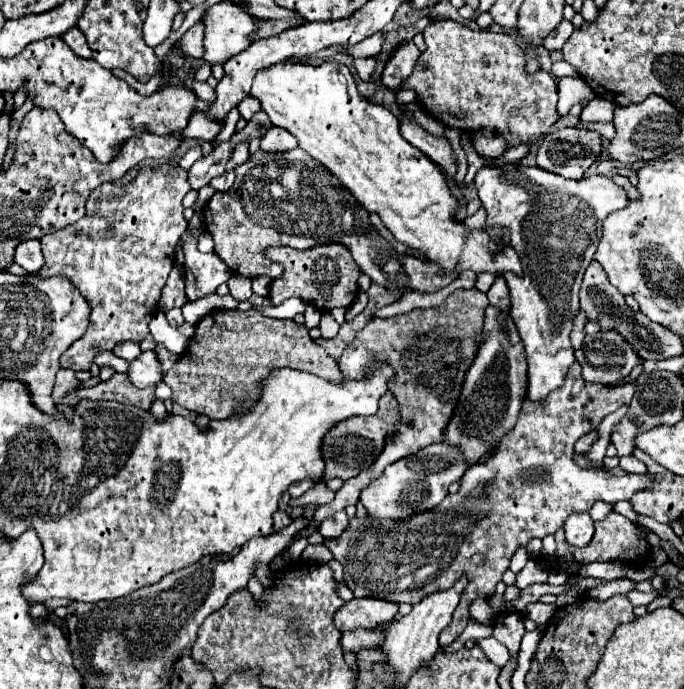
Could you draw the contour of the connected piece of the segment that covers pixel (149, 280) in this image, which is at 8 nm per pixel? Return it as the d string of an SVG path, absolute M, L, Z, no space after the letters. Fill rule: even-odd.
M161 164L155 168L143 168L137 172L135 180L127 186L121 184L101 184L95 188L87 200L87 216L79 222L67 226L65 230L45 234L41 240L45 266L41 276L67 276L91 306L91 322L83 338L79 338L61 356L61 368L67 370L89 370L95 356L105 350L113 350L117 342L133 340L141 342L149 334L149 320L157 312L157 302L161 298L161 288L165 286L169 272L175 262L175 244L187 222L183 218L181 200L191 190L187 174L179 164Z

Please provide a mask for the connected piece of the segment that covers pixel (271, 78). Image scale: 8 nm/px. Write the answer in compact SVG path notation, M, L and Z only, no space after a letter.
M281 62L275 66L269 66L267 70L259 70L255 76L251 94L261 102L263 112L269 116L273 126L289 130L297 140L299 146L319 160L331 174L335 174L347 190L359 198L359 204L371 214L379 214L385 228L403 244L407 244L409 250L421 252L431 262L437 262L445 272L451 272L457 268L457 272L473 270L473 272L515 272L521 274L521 262L515 250L509 246L499 250L497 256L491 256L487 250L489 234L485 228L473 230L471 236L465 234L465 226L461 222L455 222L455 210L457 200L451 196L451 190L447 186L447 176L415 146L411 146L401 134L399 134L399 120L395 114L391 114L385 106L373 104L367 98L363 98L357 92L355 80L347 66L339 62L323 62L321 66L305 66L295 62Z

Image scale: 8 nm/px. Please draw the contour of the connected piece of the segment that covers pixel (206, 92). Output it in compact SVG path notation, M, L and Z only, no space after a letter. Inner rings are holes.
M193 82L193 92L203 100L203 102L209 102L209 104L213 104L213 100L215 100L215 90L207 84L207 82Z

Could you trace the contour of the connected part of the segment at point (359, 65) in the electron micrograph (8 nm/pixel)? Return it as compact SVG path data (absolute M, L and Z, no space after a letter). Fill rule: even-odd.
M377 56L355 58L355 60L353 60L353 66L355 66L355 70L357 70L357 74L359 74L359 78L361 78L363 82L367 82L367 80L371 78L371 74L373 74L373 70L375 70L375 64L377 64Z

